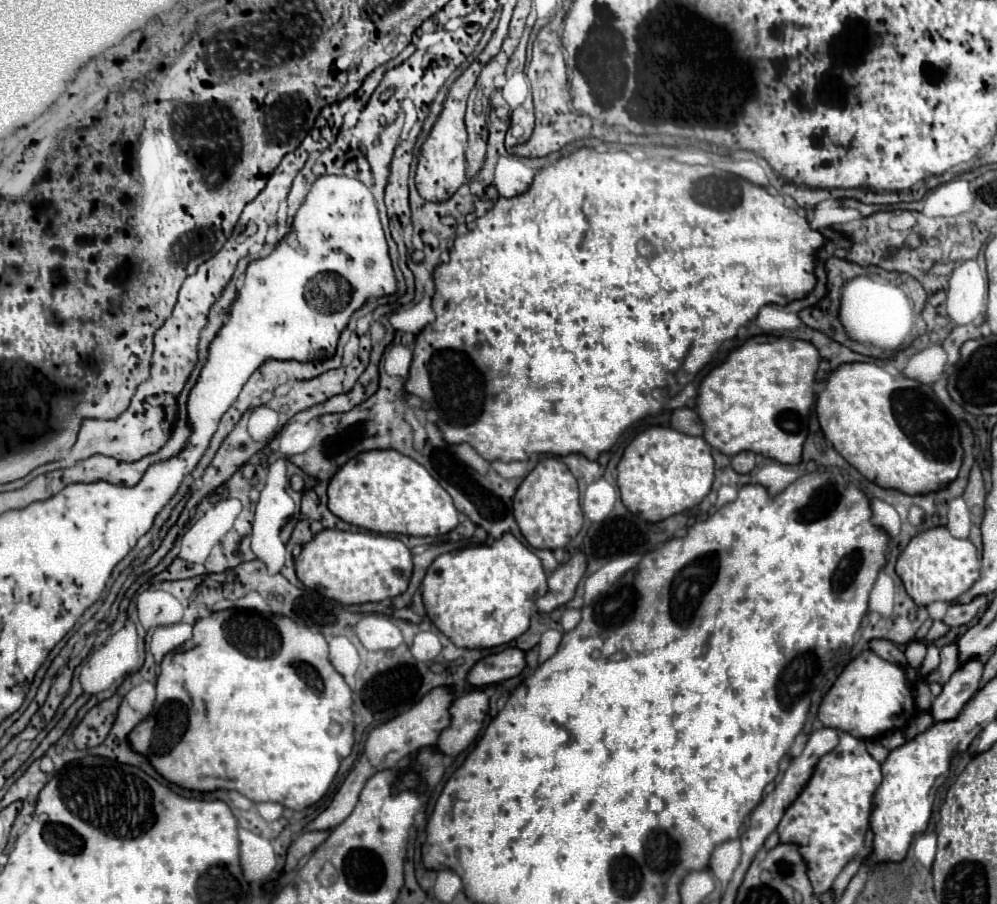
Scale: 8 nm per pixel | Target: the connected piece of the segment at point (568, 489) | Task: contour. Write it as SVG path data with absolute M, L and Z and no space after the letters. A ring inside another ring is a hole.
M554 457L538 461L538 465L524 477L520 487L516 489L512 507L524 539L536 549L564 547L572 537L576 537L584 521L578 501L576 479L570 469Z

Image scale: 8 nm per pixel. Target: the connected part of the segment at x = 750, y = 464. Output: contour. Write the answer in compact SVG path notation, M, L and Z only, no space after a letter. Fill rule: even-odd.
M738 453L732 457L732 469L738 473L750 473L756 465L756 455L754 453Z

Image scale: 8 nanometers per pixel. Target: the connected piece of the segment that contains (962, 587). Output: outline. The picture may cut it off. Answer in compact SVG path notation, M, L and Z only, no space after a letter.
M936 527L912 537L908 547L898 557L896 573L900 575L912 601L926 607L934 601L952 603L962 593L966 593L980 579L980 561L976 547L968 539L956 539L948 533L946 527Z

